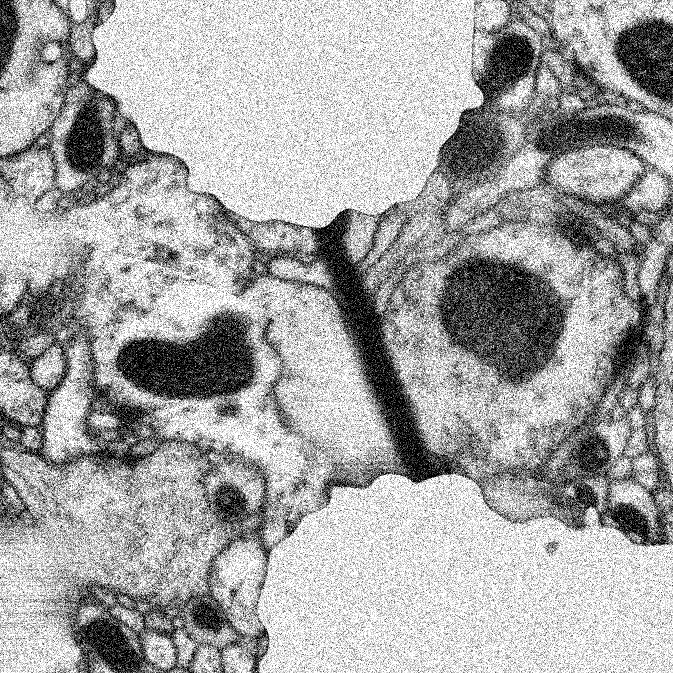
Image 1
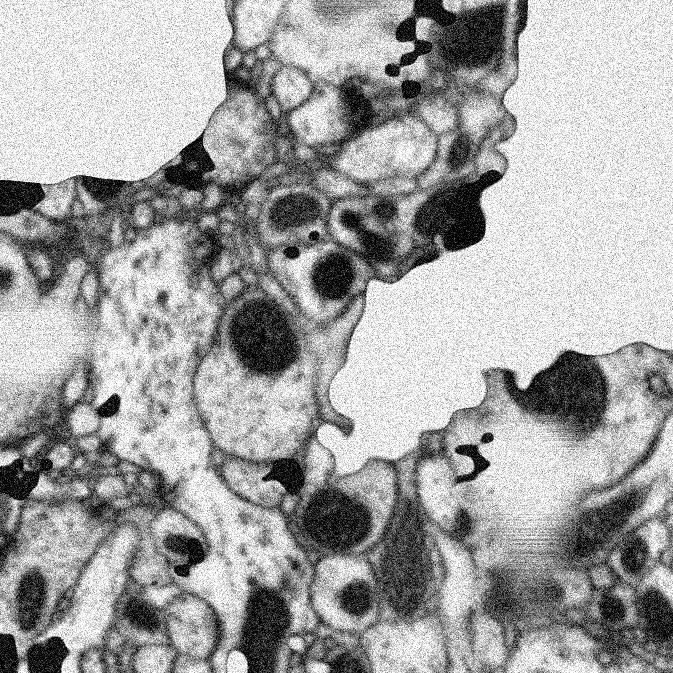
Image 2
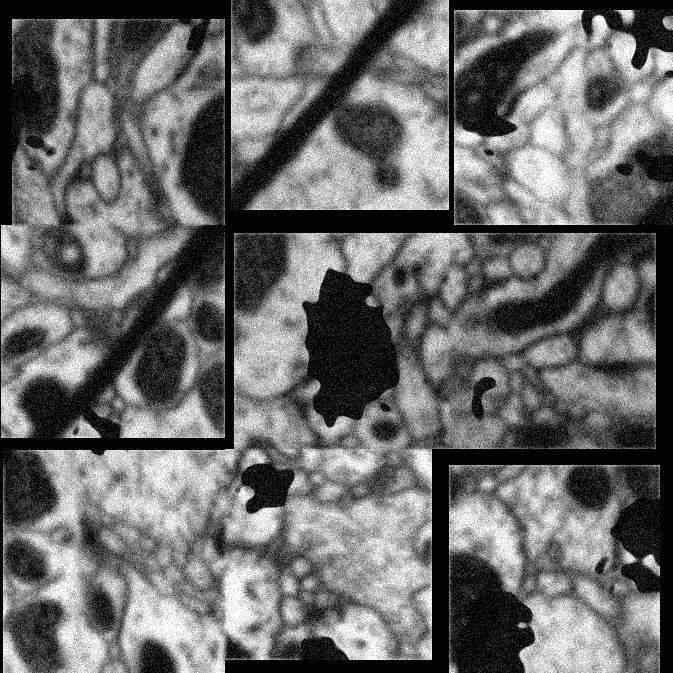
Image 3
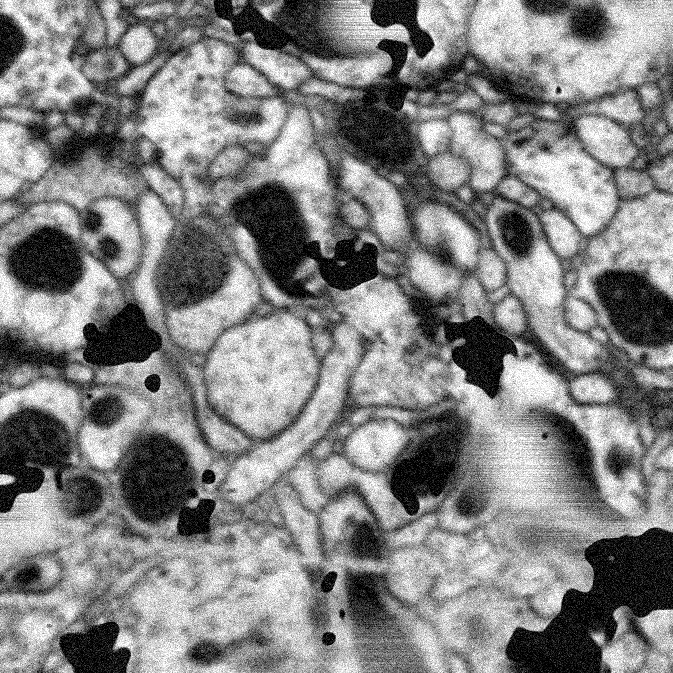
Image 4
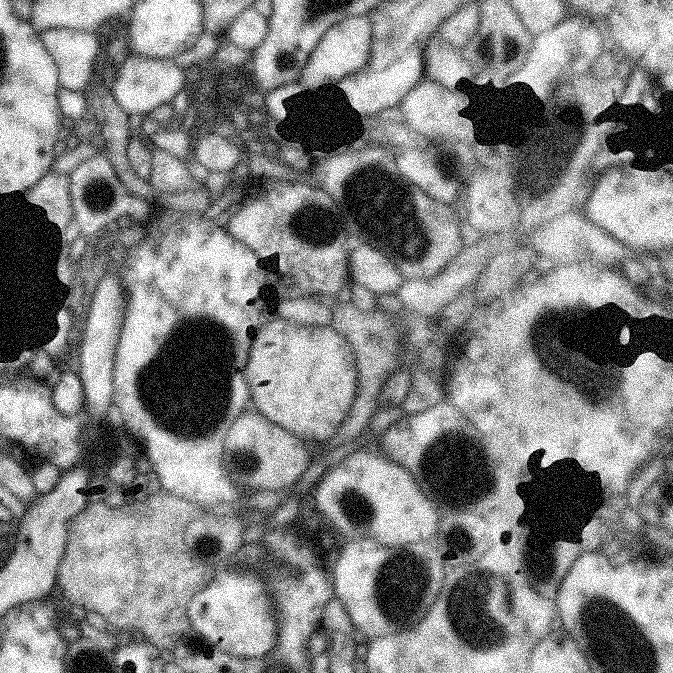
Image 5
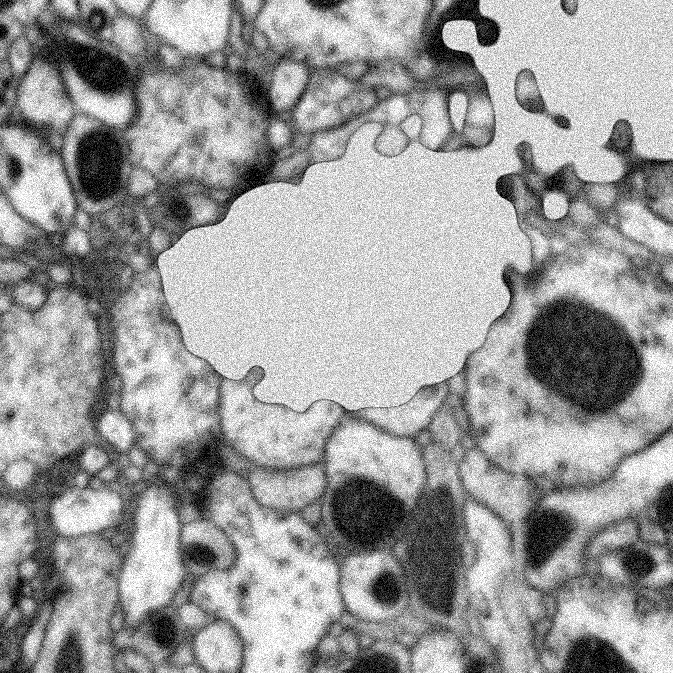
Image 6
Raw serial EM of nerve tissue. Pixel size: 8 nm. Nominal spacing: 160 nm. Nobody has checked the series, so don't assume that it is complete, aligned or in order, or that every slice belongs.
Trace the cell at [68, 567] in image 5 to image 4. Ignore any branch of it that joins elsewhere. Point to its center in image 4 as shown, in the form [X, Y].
[96, 168]

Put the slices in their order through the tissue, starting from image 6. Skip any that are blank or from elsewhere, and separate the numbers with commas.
6, 2, 1, 5, 3, 4

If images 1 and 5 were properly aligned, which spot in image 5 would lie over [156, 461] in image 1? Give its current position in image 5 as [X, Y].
[151, 501]

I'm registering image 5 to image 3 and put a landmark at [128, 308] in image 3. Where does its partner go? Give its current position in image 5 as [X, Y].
[314, 507]

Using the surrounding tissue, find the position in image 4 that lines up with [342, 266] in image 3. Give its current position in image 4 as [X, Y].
[580, 114]

